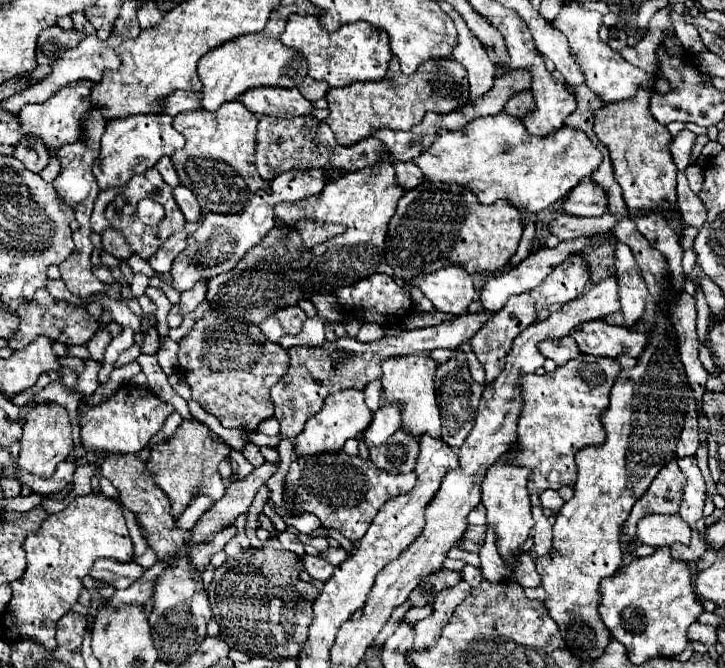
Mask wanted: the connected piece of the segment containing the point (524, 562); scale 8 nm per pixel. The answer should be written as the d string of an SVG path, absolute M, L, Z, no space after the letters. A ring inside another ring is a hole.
M526 552L520 556L520 564L514 570L514 576L516 576L518 584L522 584L524 588L538 588L540 586L540 576L538 576L538 572L534 568L532 558Z

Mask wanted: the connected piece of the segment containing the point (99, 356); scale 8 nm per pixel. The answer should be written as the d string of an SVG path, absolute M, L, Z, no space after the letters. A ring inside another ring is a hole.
M100 324L100 328L96 330L96 334L86 342L90 358L102 362L104 360L104 350L110 344L110 340L112 340L112 332L108 330L108 324Z

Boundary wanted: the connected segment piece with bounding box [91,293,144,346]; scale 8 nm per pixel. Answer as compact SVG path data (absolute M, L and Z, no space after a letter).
M95 293L92 294L91 297L97 298L104 303L104 308L110 311L114 322L118 322L118 324L122 324L123 327L132 329L134 332L134 342L136 342L138 346L142 346L144 334L140 330L141 319L130 310L127 304L120 302L120 300L112 300L112 298L108 298L105 293Z

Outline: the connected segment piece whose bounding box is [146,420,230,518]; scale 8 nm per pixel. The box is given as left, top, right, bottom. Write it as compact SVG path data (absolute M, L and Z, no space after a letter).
M184 420L182 426L172 434L172 438L166 444L158 444L152 448L146 466L154 478L154 484L170 498L174 518L178 518L184 512L184 508L198 496L218 500L226 494L226 486L218 472L218 464L226 460L228 454L230 448L226 444L216 444L210 438L210 430L202 422L192 420Z

